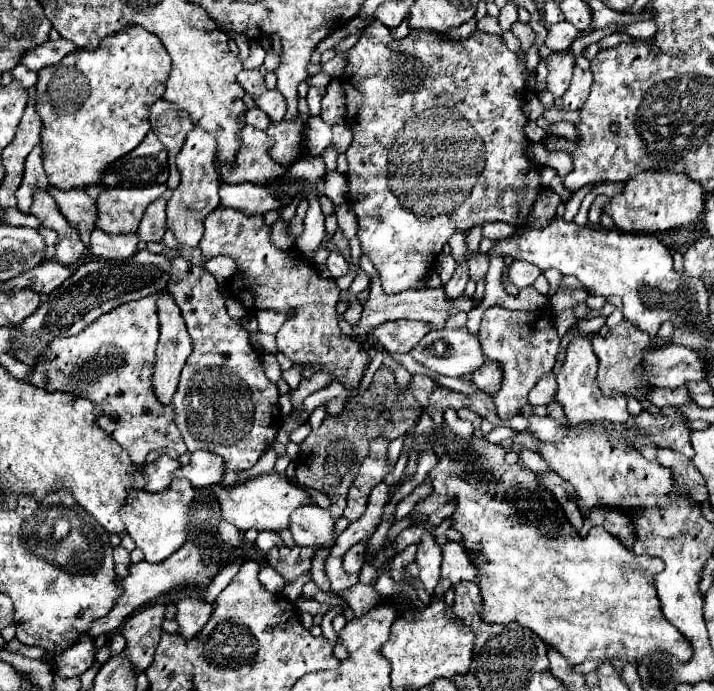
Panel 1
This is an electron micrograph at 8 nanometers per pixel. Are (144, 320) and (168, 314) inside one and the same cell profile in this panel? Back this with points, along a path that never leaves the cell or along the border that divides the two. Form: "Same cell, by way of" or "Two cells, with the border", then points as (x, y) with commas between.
Two cells, with the border (167, 293), (161, 295), (157, 301), (160, 337), (156, 350), (153, 387), (158, 399)

